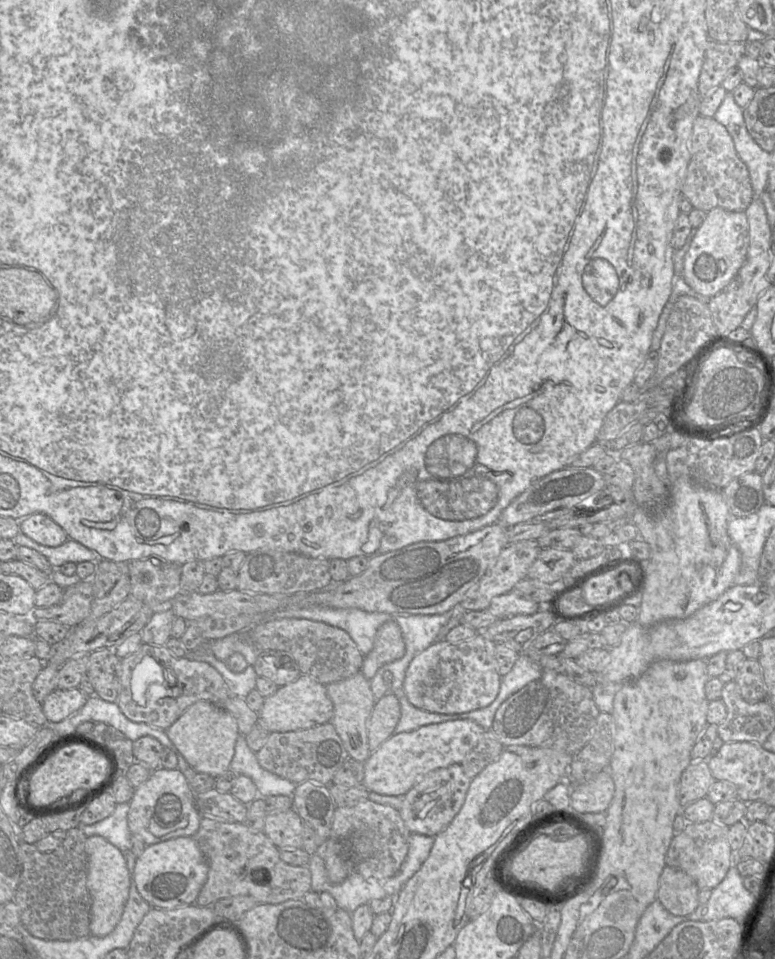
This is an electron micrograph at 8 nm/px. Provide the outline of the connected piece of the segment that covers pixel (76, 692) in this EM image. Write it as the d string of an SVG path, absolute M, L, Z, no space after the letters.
M79 688L56 689L42 702L42 710L48 723L59 723L78 712L87 699Z

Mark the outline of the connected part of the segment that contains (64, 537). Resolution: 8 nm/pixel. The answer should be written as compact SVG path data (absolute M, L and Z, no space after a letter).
M34 513L19 521L20 532L36 543L57 547L68 540L68 535L63 528L49 516Z

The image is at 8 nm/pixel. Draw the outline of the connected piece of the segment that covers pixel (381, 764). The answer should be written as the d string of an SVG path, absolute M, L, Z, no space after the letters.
M460 719L429 724L409 732L393 734L364 762L363 785L387 796L404 796L426 773L460 764L477 745L485 730L473 720Z

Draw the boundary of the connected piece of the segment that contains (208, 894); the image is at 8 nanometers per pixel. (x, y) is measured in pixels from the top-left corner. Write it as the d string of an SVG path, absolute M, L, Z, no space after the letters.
M202 817L193 838L208 861L208 876L195 901L198 906L212 906L219 899L233 896L251 896L258 903L279 904L302 899L311 891L309 868L283 862L280 849L265 833L252 830L246 823Z

